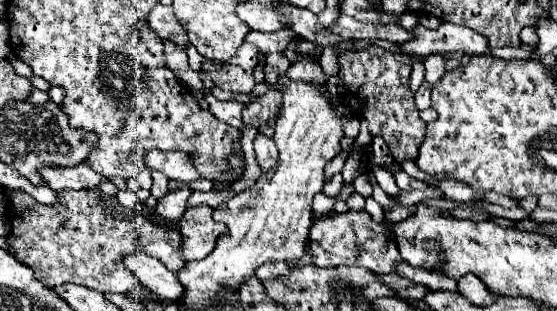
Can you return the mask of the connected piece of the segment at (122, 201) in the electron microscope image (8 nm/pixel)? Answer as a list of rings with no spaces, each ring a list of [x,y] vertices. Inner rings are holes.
[[[120,190],[116,194],[116,198],[118,198],[118,204],[124,206],[126,210],[134,210],[136,204],[138,204],[138,196],[134,192],[130,192],[130,190]]]

